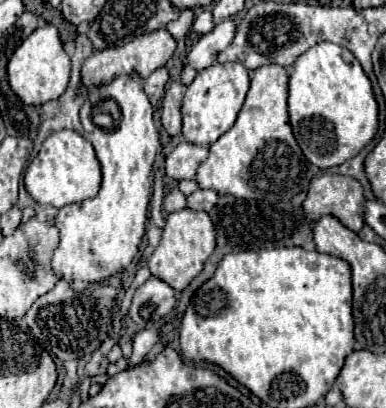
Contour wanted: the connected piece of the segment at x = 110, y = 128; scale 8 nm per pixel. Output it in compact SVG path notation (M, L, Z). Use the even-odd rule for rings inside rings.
M137 72L117 76L109 84L91 88L79 110L85 132L83 136L97 152L103 182L95 198L63 206L57 212L55 224L61 242L53 252L51 262L53 270L77 286L77 290L85 288L89 282L103 282L105 278L125 270L137 256L145 234L147 208L153 190L151 172L161 142L153 120L155 108L143 90L143 84L145 80ZM107 100L113 100L113 106L105 104Z

